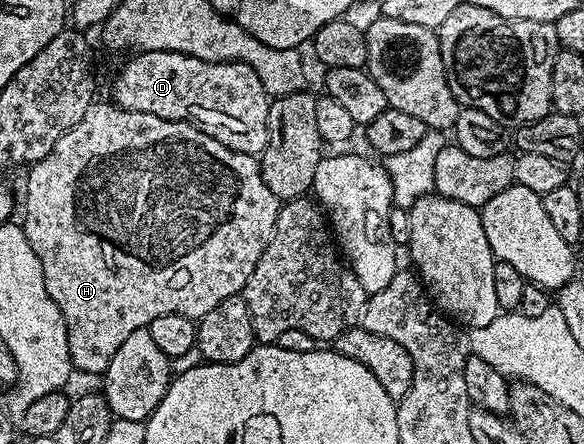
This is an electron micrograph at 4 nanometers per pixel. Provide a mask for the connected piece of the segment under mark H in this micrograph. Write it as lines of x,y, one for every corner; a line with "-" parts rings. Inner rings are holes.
95,101
91,103
88,113
84,113
84,117
80,117
80,121
76,121
76,125
72,125
72,129
68,129
64,133
64,137
60,137
60,141
56,141
56,145
52,145
52,149
47,155
33,164
29,168
30,171
26,175
26,223
24,222
24,230
28,241
32,245
32,249
36,253
36,257
40,261
40,269
44,273
44,285
48,289
48,297
52,297
52,301
56,301
56,305
60,309
60,313
64,317
64,325
68,333
68,349
70,350
70,361
75,368
78,367
82,371
87,371
95,377
101,376
108,369
108,361
112,361
112,357
116,353
116,349
120,349
120,345
124,345
124,341
134,331
141,331
149,328
152,321
156,321
156,317
164,317
164,313
180,313
184,317
192,320
199,320
208,313
208,309
216,309
216,305
220,305
220,301
224,301
224,297
232,297
239,294
245,287
248,277
252,277
252,269
256,269
256,261
260,261
263,249
268,245
268,241
274,236
274,226
276,225
276,217
280,200
272,193
272,189
268,189
268,185
264,185
264,177
259,160
248,153
240,153
228,149
228,145
220,145
220,141
216,141
212,137
208,137
208,133
204,133
201,127
195,127
192,123
181,123
180,121
172,121
164,117
156,117
152,113
136,113
129,111
123,107
119,107
113,101
101,103

